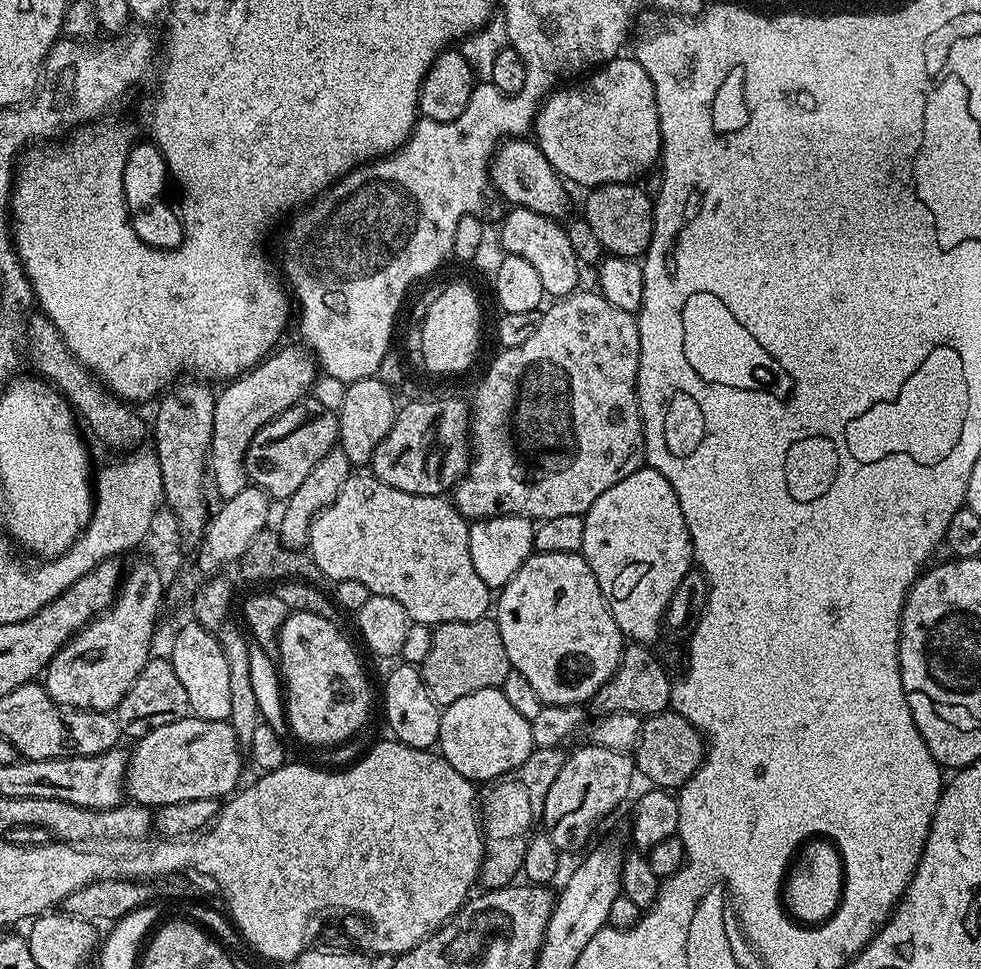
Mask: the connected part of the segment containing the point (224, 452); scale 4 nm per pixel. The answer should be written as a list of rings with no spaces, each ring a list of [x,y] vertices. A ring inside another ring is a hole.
[[[295,342],[289,348],[280,346],[264,357],[254,368],[248,369],[236,379],[227,381],[219,389],[214,406],[214,434],[210,457],[210,480],[216,483],[220,498],[238,494],[238,490],[249,487],[248,473],[244,470],[250,442],[262,426],[266,426],[278,414],[290,410],[299,400],[305,399],[315,389],[318,365],[312,349]]]

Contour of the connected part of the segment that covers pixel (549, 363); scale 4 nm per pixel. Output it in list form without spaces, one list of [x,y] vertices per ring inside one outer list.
[[[577,290],[569,296],[553,299],[540,312],[538,330],[530,334],[522,346],[505,348],[497,351],[493,358],[476,397],[470,400],[470,463],[468,475],[461,478],[454,489],[454,503],[464,519],[488,520],[492,516],[526,516],[533,522],[562,518],[566,514],[583,516],[598,502],[598,497],[606,494],[610,486],[622,482],[622,478],[630,478],[634,470],[645,467],[644,458],[644,423],[640,417],[640,403],[636,397],[636,375],[638,374],[638,358],[640,357],[640,335],[636,325],[636,316],[626,310],[618,310],[618,306],[610,306],[599,291],[583,292]]]

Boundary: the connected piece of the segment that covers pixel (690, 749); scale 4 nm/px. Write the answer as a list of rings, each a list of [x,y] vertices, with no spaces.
[[[675,710],[659,712],[653,716],[647,717],[640,725],[640,737],[634,749],[634,768],[637,773],[640,772],[649,781],[649,785],[663,788],[665,790],[683,789],[684,783],[700,769],[701,764],[706,759],[706,740],[697,730],[692,721],[682,718]]]

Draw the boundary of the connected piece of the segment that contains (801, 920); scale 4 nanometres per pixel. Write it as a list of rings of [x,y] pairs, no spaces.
[[[816,838],[800,843],[798,854],[786,858],[782,882],[776,891],[779,916],[791,919],[802,929],[834,918],[839,902],[848,892],[848,856],[844,856],[844,849],[836,843],[820,852],[820,844]]]

